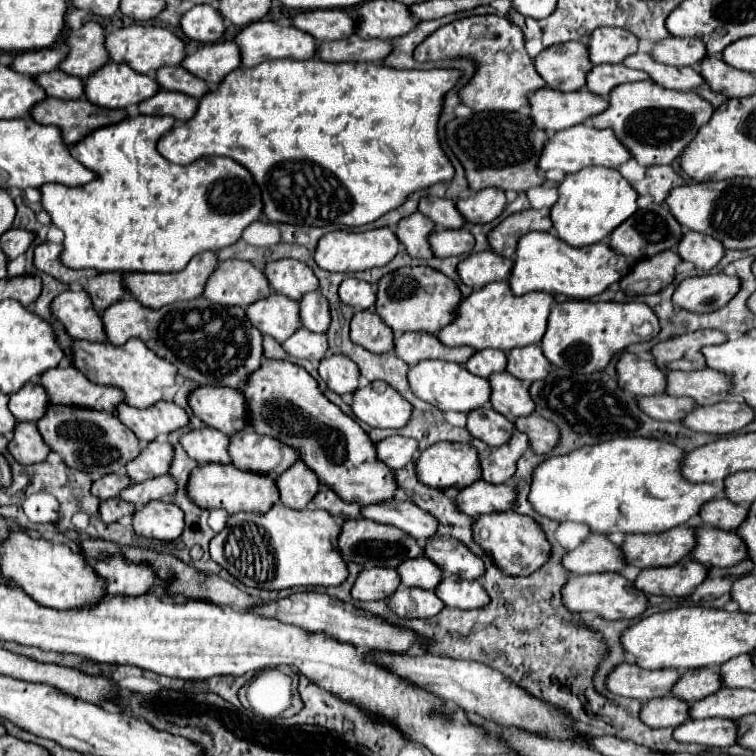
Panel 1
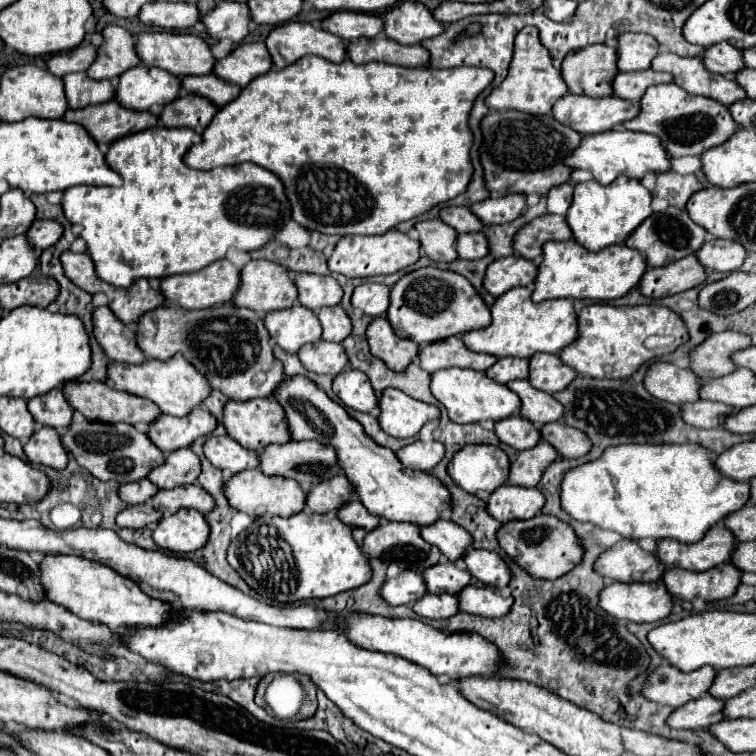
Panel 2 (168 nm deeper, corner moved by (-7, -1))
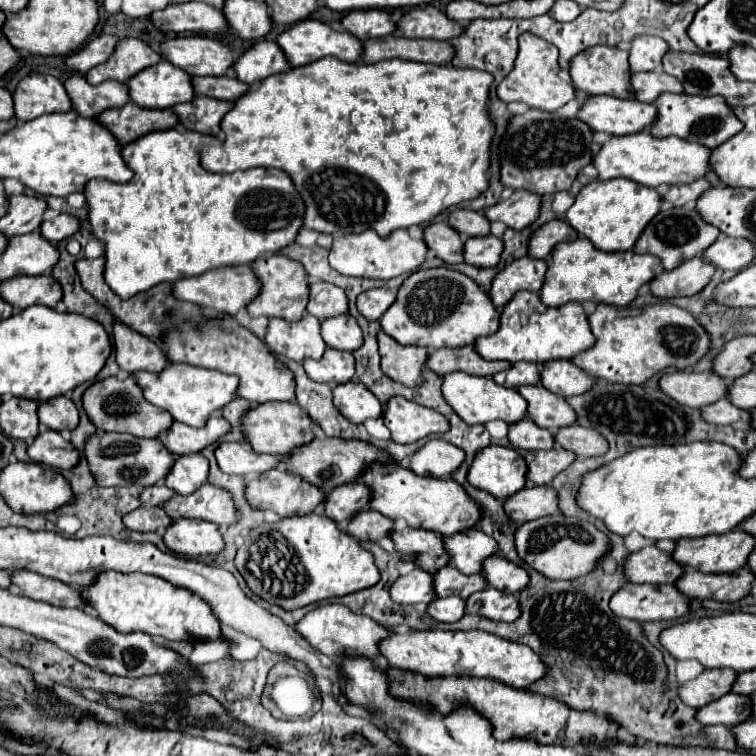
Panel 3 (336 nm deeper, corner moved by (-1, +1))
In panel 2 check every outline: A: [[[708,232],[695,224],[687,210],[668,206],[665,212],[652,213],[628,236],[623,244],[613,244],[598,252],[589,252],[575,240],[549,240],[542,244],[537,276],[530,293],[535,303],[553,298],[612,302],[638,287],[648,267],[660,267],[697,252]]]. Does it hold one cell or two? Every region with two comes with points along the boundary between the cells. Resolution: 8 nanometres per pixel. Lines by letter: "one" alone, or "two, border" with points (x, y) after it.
A: two, border (624, 245), (636, 249), (643, 256), (648, 266)

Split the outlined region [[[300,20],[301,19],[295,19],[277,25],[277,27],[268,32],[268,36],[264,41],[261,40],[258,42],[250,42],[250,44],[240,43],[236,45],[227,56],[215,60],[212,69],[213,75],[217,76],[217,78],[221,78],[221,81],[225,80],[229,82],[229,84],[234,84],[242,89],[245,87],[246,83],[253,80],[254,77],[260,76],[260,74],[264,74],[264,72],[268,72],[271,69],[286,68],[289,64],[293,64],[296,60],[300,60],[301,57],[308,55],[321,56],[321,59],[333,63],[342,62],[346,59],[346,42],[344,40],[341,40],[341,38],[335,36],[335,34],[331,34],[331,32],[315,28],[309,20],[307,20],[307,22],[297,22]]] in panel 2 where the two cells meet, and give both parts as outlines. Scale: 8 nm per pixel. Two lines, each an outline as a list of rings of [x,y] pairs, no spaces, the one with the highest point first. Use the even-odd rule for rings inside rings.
[[[295,19],[285,22],[268,32],[264,44],[270,54],[274,69],[286,68],[289,64],[293,64],[296,60],[308,55],[321,56],[321,59],[333,63],[342,62],[346,59],[346,42],[344,40],[335,36],[335,34],[331,34],[331,32],[315,28],[309,20],[307,22],[297,22],[300,20]]]
[[[264,41],[240,43],[224,58],[215,60],[213,75],[229,84],[244,88],[254,77],[274,69]]]

